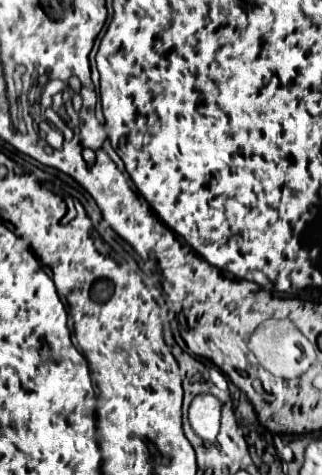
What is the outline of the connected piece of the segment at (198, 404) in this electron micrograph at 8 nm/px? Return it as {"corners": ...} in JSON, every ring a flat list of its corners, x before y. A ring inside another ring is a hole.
{"corners":[[209,393,197,395,189,407,189,423,201,439,213,441,219,433,219,399]]}

